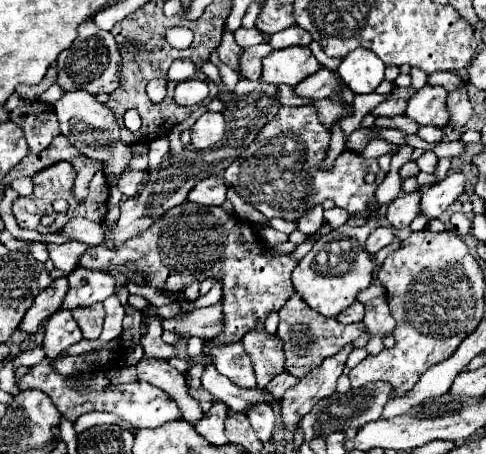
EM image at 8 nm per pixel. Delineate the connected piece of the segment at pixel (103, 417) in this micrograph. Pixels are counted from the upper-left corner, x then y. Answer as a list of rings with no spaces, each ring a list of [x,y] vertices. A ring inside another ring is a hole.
[[[93,411],[83,414],[75,421],[75,431],[77,434],[103,424],[117,424],[123,430],[133,431],[133,428],[126,421],[123,421],[118,416],[108,412]]]

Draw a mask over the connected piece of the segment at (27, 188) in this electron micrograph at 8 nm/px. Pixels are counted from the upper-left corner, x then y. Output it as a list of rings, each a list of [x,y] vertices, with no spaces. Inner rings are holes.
[[[18,178],[10,184],[10,188],[14,188],[18,196],[28,196],[32,194],[32,178]]]

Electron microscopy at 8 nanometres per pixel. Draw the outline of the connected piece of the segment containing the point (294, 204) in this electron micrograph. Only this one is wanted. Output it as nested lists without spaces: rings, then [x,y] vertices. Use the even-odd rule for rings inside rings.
[[[282,106],[278,110],[276,118],[272,118],[272,122],[268,122],[268,126],[264,126],[264,130],[260,130],[260,136],[256,136],[256,142],[252,142],[252,146],[248,146],[248,150],[244,150],[244,154],[240,154],[240,158],[236,158],[236,162],[232,162],[226,168],[224,182],[226,182],[226,186],[232,186],[244,202],[254,206],[268,220],[270,218],[284,218],[288,222],[298,222],[310,208],[324,204],[326,200],[332,200],[338,208],[344,208],[350,214],[368,212],[370,210],[368,202],[374,198],[376,186],[386,178],[386,172],[378,168],[376,160],[364,158],[362,154],[352,152],[352,150],[344,150],[334,160],[332,168],[324,168],[322,164],[326,162],[328,148],[330,148],[328,126],[324,126],[320,122],[320,118],[318,118],[316,110],[312,110],[312,106],[296,106],[296,108]],[[366,172],[376,172],[374,184],[364,182]]]

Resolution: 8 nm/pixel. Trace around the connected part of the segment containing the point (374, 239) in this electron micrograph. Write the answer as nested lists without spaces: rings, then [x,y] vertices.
[[[378,228],[378,230],[374,230],[374,232],[370,234],[370,238],[368,238],[368,242],[366,242],[366,250],[368,250],[370,254],[376,254],[376,252],[382,250],[384,246],[388,246],[388,244],[392,242],[392,238],[394,238],[392,228]]]

